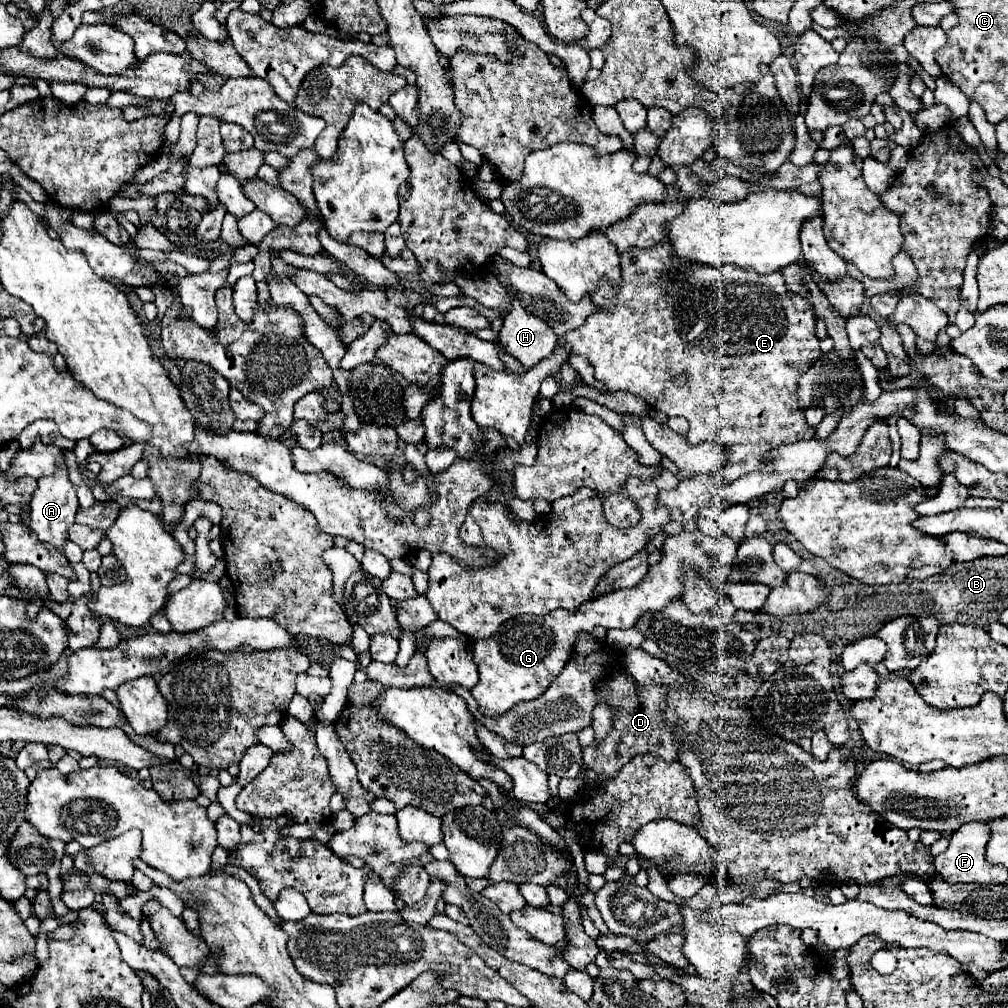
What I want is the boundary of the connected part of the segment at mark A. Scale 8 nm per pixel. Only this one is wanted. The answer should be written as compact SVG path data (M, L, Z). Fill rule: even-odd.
M59 461L57 471L51 477L39 479L39 487L31 499L31 523L29 523L29 527L31 527L31 531L37 533L39 541L45 541L57 549L63 549L63 545L67 543L67 529L69 529L69 525L75 523L77 509L79 509L79 503L77 503L75 485L69 481L67 467L63 465L63 461Z

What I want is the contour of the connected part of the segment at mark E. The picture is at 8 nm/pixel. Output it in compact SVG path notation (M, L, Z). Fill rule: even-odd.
M667 241L649 247L649 249L639 249L633 247L625 253L621 253L621 285L619 289L613 287L605 287L605 281L601 281L601 285L597 287L597 293L591 293L591 299L595 305L603 307L603 311L591 315L591 319L585 321L583 327L573 329L569 333L565 333L561 339L565 341L567 349L571 349L575 355L585 355L593 369L595 369L595 379L601 381L607 389L607 393L617 393L617 391L627 391L639 399L643 399L651 409L661 411L669 417L685 417L689 421L689 431L687 431L687 439L691 441L691 445L703 443L703 441L715 441L725 445L727 449L731 449L729 453L729 463L727 467L723 467L719 473L715 473L715 477L723 477L723 481L735 481L739 475L745 475L747 471L755 471L763 465L763 455L779 445L785 443L797 443L803 439L809 439L813 435L813 429L807 425L805 421L805 413L799 407L799 399L797 399L797 389L799 389L799 377L803 373L807 373L807 369L819 361L823 357L821 349L819 349L819 339L815 335L815 311L811 307L811 303L797 295L791 293L787 289L787 283L783 279L783 275L779 271L769 273L769 275L759 275L755 271L745 271L733 265L715 269L715 267L705 267L705 265L683 265L685 269L679 271L673 265L673 257L671 257L671 245ZM675 375L687 375L687 387L677 387L673 377Z

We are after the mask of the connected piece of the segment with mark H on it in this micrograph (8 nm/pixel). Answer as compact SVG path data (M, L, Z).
M513 299L511 309L503 319L499 341L509 355L531 369L541 359L549 357L555 349L557 335L539 317L529 315L517 299Z

